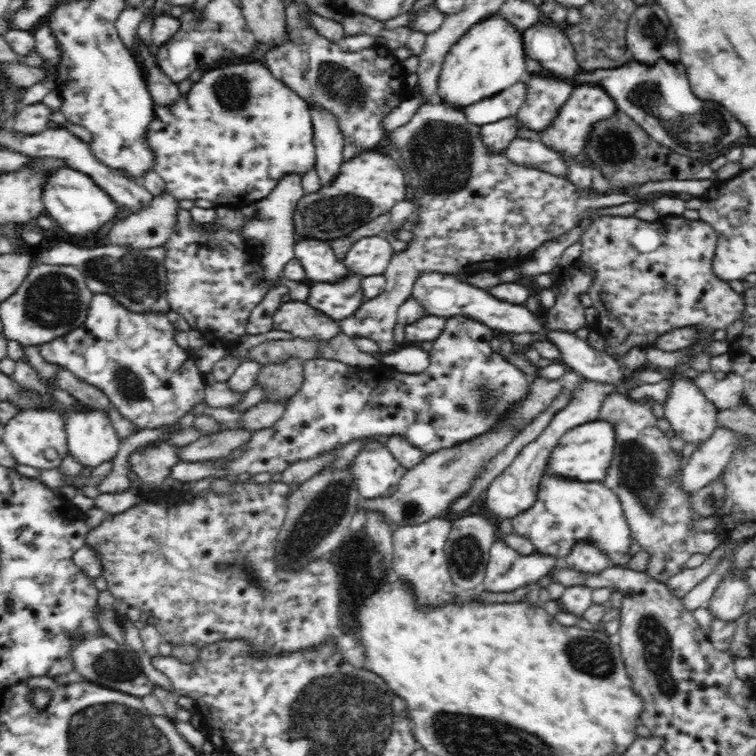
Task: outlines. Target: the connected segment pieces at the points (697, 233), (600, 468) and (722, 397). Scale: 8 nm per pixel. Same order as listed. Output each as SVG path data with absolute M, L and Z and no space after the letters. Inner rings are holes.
M602 213L593 219L580 236L581 257L579 266L587 266L592 272L592 284L588 294L597 316L592 330L605 338L605 352L613 359L622 358L633 347L647 348L674 328L695 326L702 333L694 340L710 339L716 330L726 329L740 319L745 309L744 297L712 271L712 262L718 243L713 226L702 220L690 220L683 216L662 215L655 221L637 217L622 217Z
M602 420L583 423L567 431L550 454L545 472L579 482L602 482L609 472L614 455L616 431L610 423Z
M711 371L705 373L692 372L692 375L698 388L706 395L708 401L715 404L718 411L735 408L744 402L744 396L742 394L743 380L739 374L726 374L725 379L722 381L716 379L714 373Z

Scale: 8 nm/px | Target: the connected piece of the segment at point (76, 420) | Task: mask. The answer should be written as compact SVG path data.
M81 404L81 409L77 411L74 408L65 408L62 414L63 421L66 424L67 446L76 463L82 467L95 467L111 462L118 454L121 441L118 439L116 430L108 415L100 410L90 409L86 404Z

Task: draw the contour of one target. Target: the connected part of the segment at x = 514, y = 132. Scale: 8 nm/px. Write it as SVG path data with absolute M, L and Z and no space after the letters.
M508 117L498 122L482 124L480 126L480 137L484 145L490 149L490 153L502 153L510 144L512 138L518 136L518 130L522 124L515 117Z

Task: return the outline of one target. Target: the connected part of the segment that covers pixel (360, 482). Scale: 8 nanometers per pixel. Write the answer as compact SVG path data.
M378 441L366 442L366 446L362 448L351 464L352 477L354 477L356 488L366 499L377 499L388 496L388 490L392 487L397 487L398 482L401 482L404 474L407 472L390 451L388 451L387 446L380 444Z

